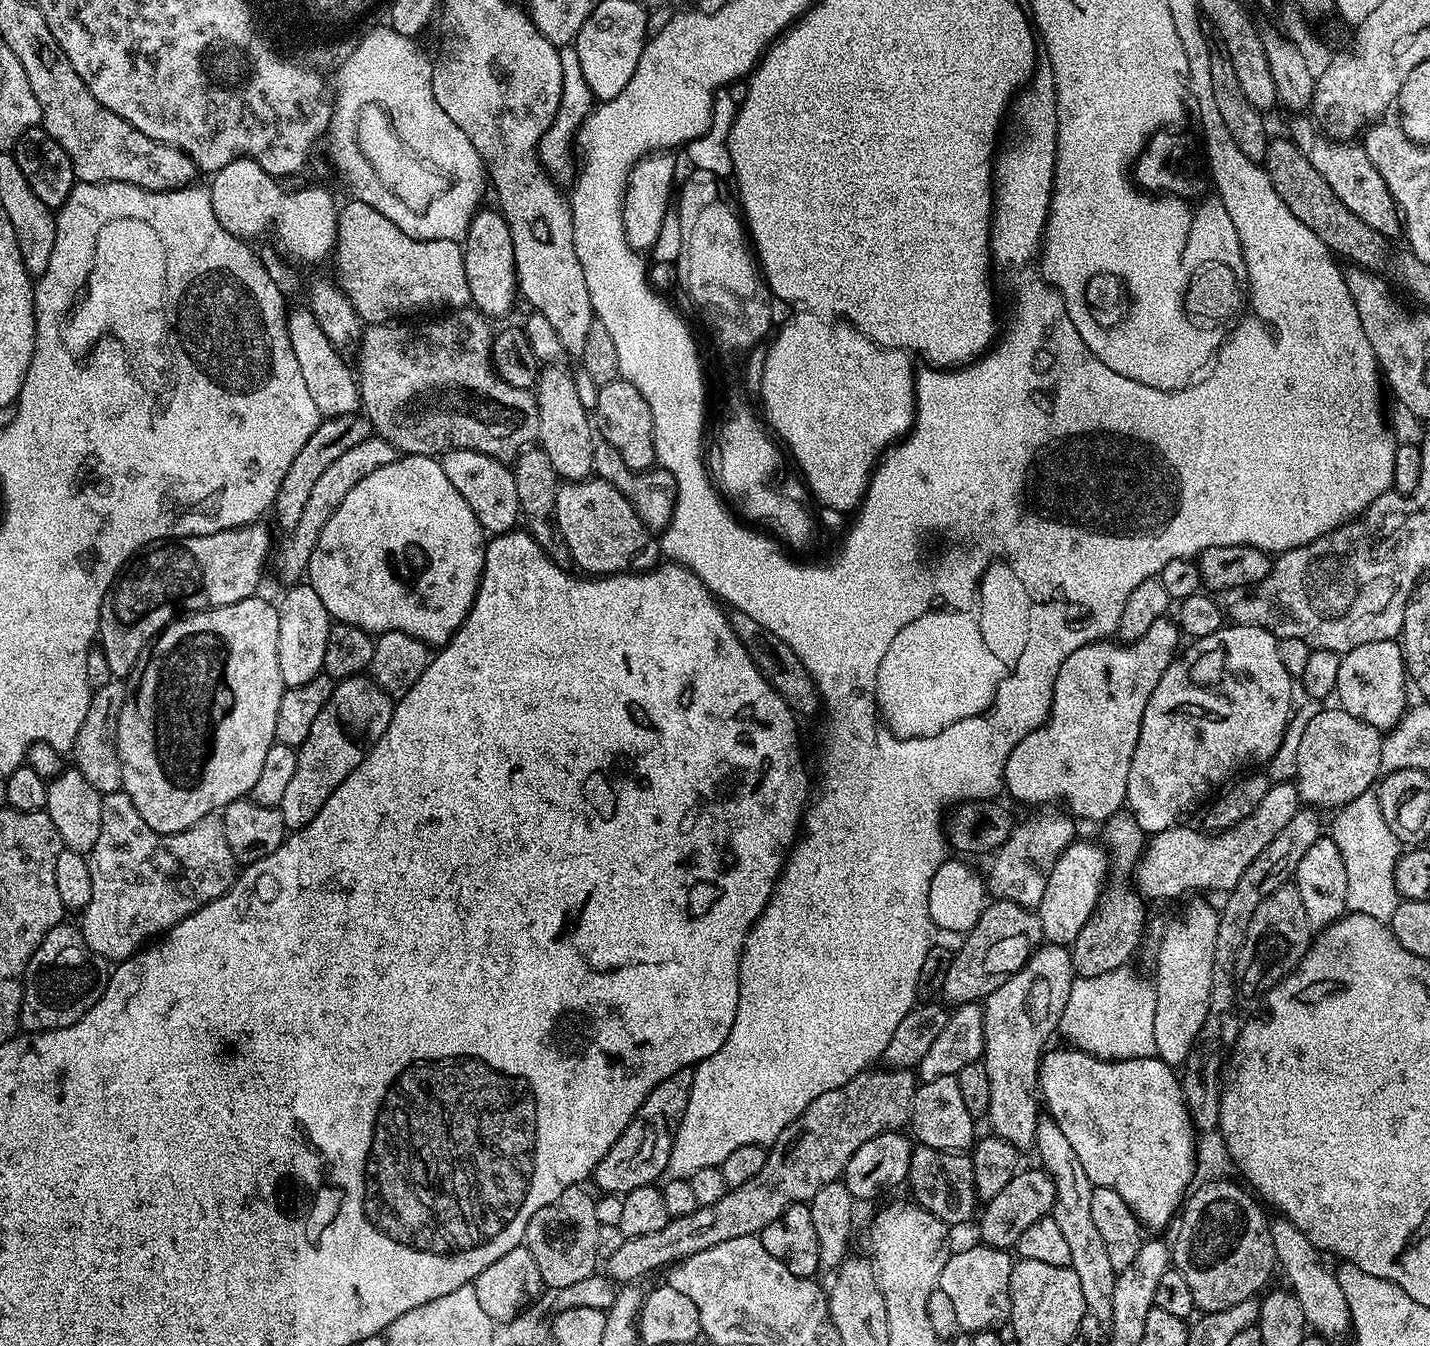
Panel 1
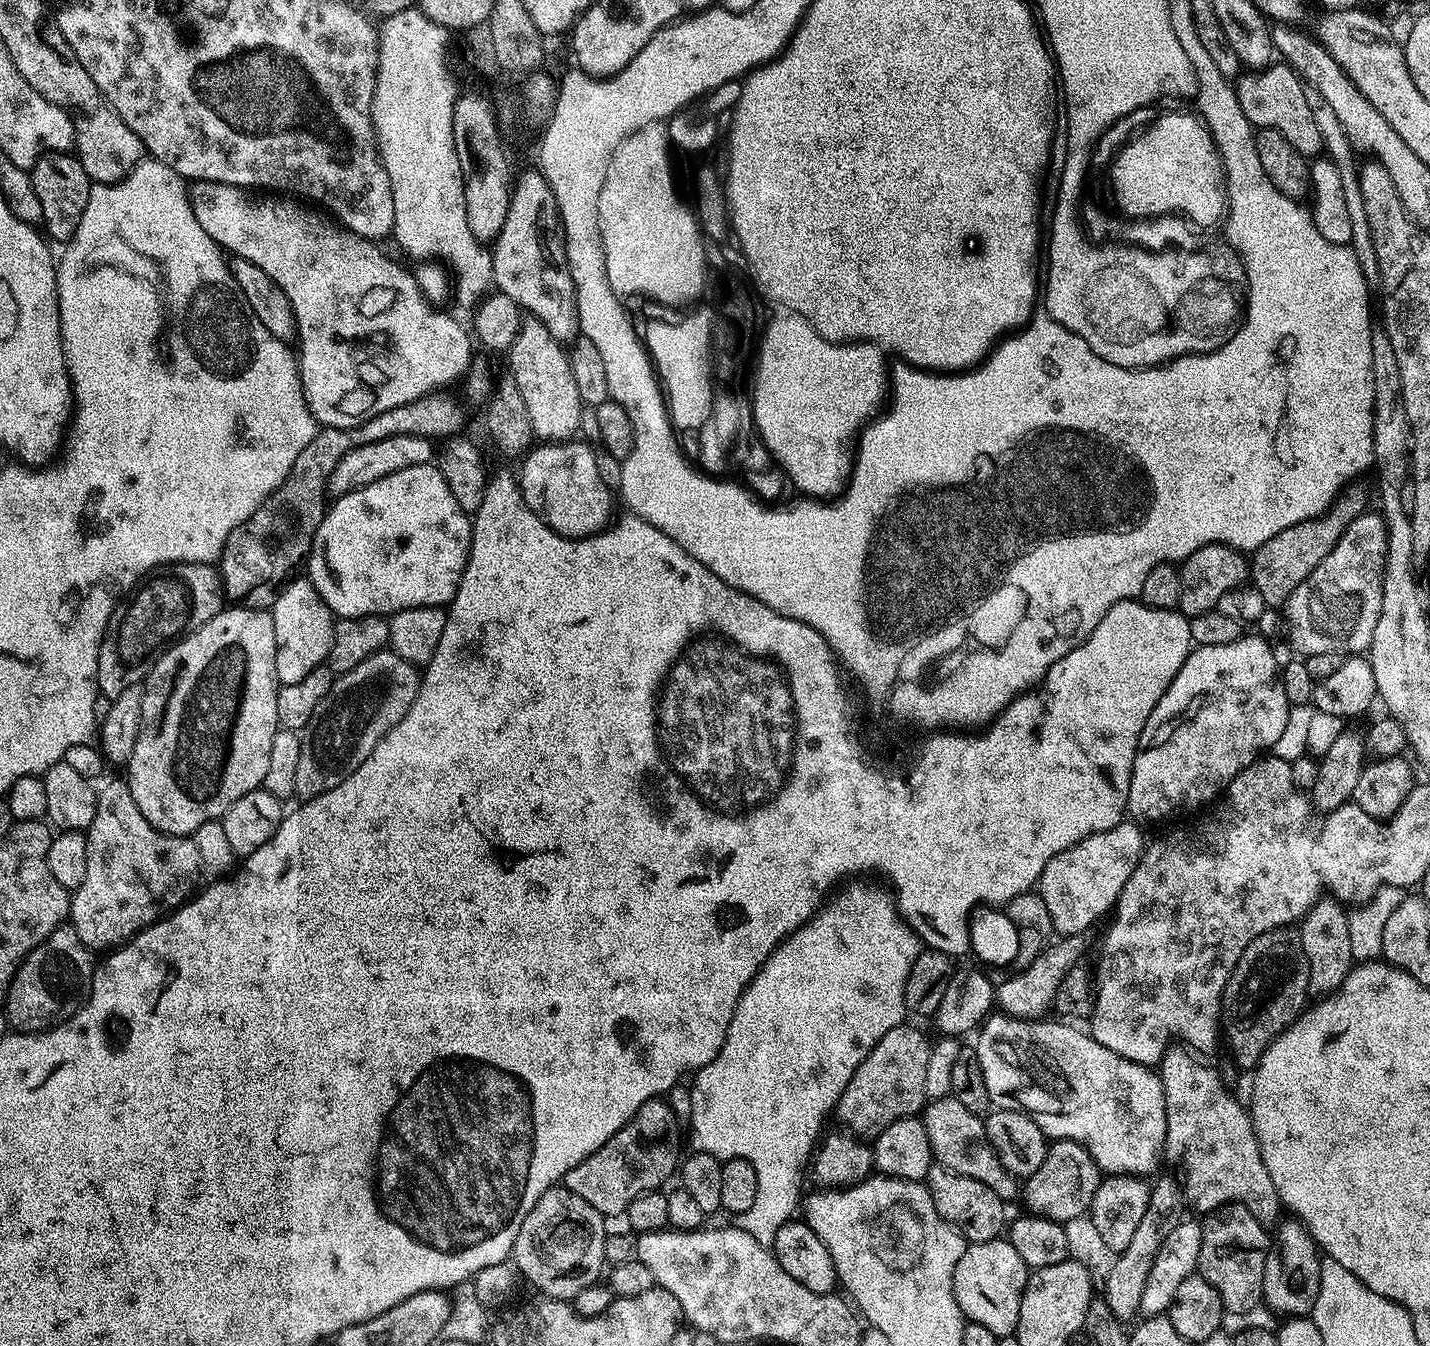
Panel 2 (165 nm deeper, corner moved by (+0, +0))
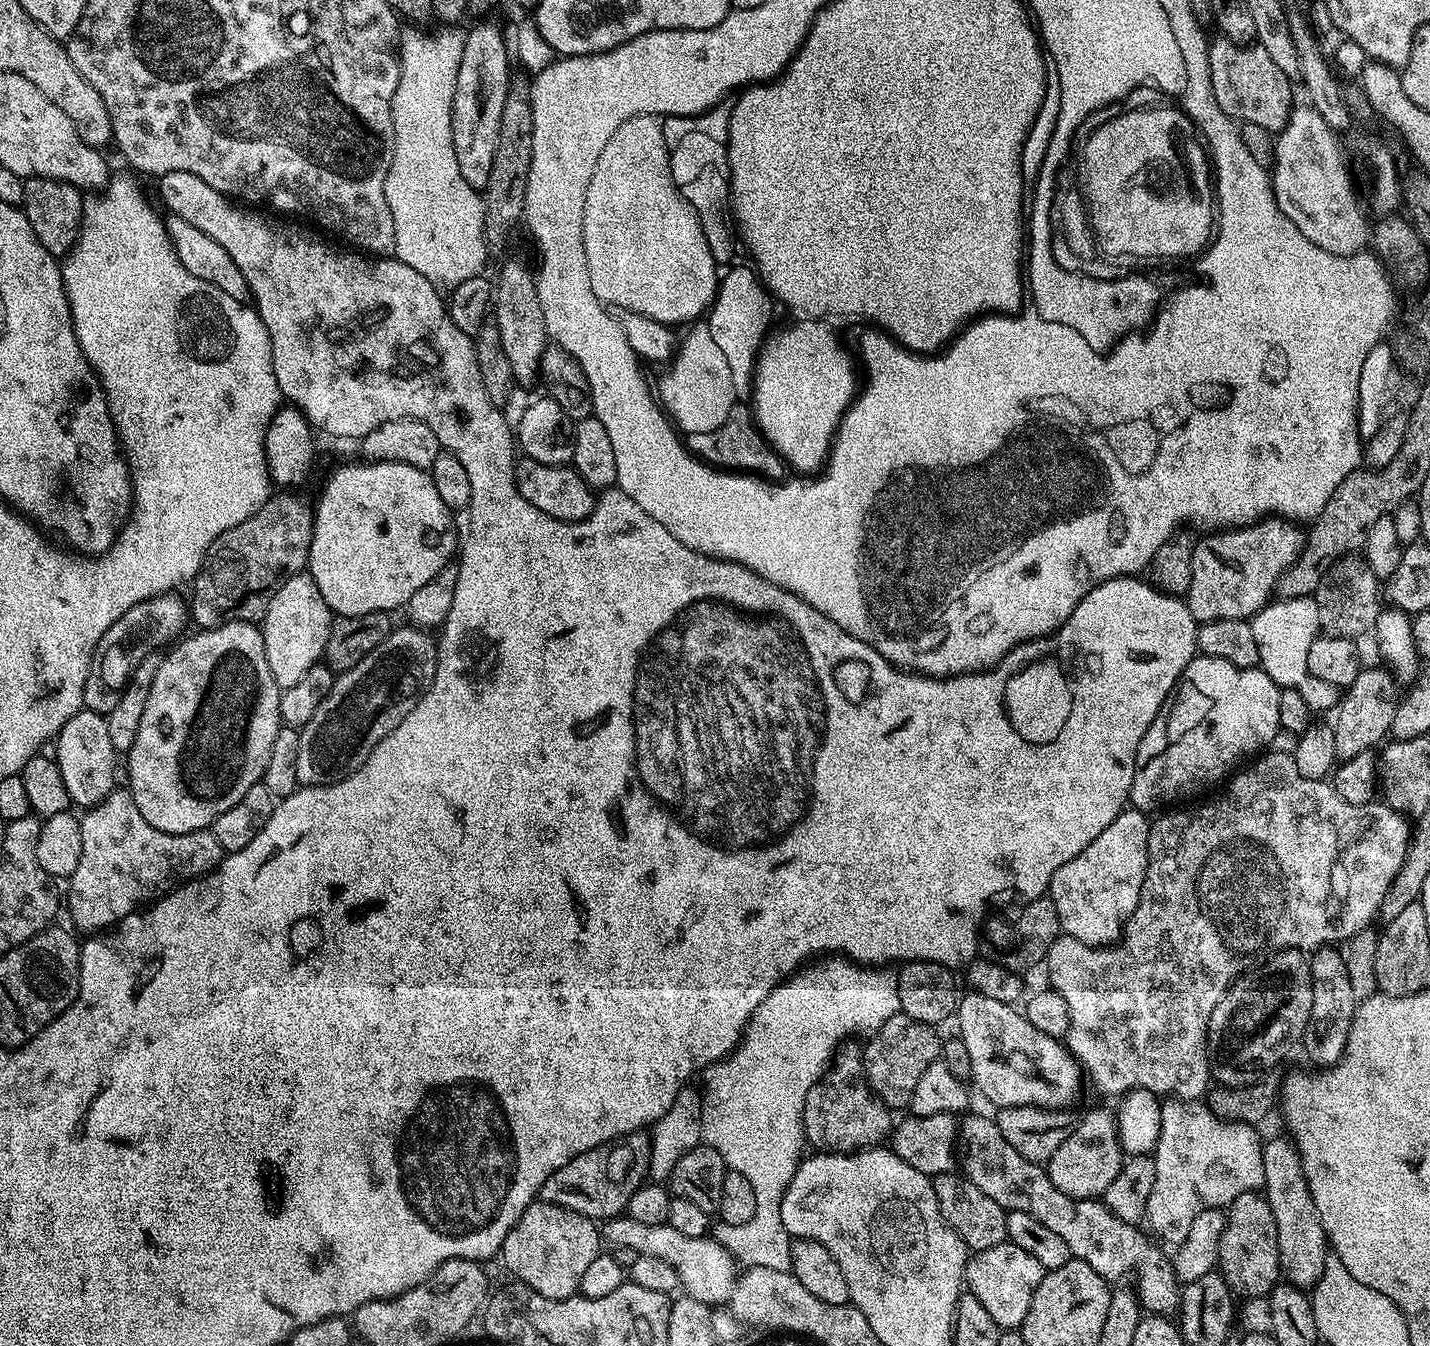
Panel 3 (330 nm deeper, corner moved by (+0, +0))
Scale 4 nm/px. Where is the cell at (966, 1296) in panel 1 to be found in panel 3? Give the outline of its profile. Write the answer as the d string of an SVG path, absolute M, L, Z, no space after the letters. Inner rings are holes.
M1005 1242L990 1246L990 1250L969 1255L968 1263L964 1266L964 1284L967 1291L972 1292L978 1302L982 1302L982 1307L1000 1329L1019 1329L1026 1318L1026 1310L1030 1310L1030 1298L1034 1298L1034 1290L1038 1290L1045 1271L1038 1258Z

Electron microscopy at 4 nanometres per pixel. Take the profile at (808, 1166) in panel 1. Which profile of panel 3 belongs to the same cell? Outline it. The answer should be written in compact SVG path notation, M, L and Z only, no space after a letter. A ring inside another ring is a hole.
M898 1014L867 1037L862 1048L864 1079L868 1081L872 1093L889 1109L903 1109L908 1105L914 1094L914 1086L918 1086L918 1078L922 1078L926 1066L930 1066L941 1055L942 1040L936 1037L936 1032L937 1029L931 1024Z

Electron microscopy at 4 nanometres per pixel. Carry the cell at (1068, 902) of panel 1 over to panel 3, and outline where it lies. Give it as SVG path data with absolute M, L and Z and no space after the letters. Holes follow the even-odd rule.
M1128 806L1118 813L1114 822L1090 842L1070 862L1055 868L1052 881L1048 883L1047 895L1054 902L1054 911L1058 914L1061 933L1070 938L1078 938L1078 942L1088 944L1091 948L1111 946L1120 939L1124 923L1128 921L1128 915L1136 909L1140 901L1142 882L1146 878L1146 866L1148 865L1148 829L1150 820L1145 813Z

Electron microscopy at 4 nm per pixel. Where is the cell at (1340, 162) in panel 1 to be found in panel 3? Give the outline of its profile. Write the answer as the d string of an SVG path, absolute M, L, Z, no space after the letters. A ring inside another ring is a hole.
M1217 35L1208 45L1210 76L1218 106L1226 115L1241 125L1254 123L1279 134L1288 124L1288 115L1294 107L1293 81L1270 59L1270 54L1259 46L1235 44L1224 35Z

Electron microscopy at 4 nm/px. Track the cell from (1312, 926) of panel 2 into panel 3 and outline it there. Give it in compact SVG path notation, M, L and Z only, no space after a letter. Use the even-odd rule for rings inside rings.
M1332 946L1315 949L1310 956L1312 969L1312 1005L1308 1025L1304 1027L1302 1045L1308 1055L1309 1065L1323 1070L1332 1067L1342 1058L1346 1048L1348 1030L1358 1001L1350 990L1350 978L1346 978L1346 962L1343 951Z

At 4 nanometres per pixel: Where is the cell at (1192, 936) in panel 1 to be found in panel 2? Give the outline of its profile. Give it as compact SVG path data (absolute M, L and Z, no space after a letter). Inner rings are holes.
M1179 1046L1169 1047L1168 1051L1160 1057L1158 1061L1158 1075L1160 1078L1160 1085L1164 1091L1164 1101L1166 1102L1166 1138L1164 1143L1167 1151L1170 1153L1177 1152L1180 1155L1180 1160L1184 1163L1184 1174L1182 1176L1182 1183L1184 1185L1184 1199L1189 1209L1197 1208L1200 1214L1207 1214L1213 1212L1216 1208L1221 1208L1224 1204L1241 1203L1245 1208L1250 1210L1250 1214L1254 1214L1254 1218L1260 1221L1265 1226L1272 1226L1281 1219L1282 1205L1280 1202L1280 1195L1278 1190L1274 1190L1274 1182L1270 1178L1270 1174L1266 1170L1266 1162L1262 1162L1262 1150L1258 1146L1258 1138L1254 1134L1254 1126L1252 1125L1252 1118L1247 1107L1244 1108L1231 1096L1230 1093L1224 1089L1224 1084L1220 1081L1220 1076L1208 1064L1203 1064L1199 1055L1193 1054L1187 1047Z

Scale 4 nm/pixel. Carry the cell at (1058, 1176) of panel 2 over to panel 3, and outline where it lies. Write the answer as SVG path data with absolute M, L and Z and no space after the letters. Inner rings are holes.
M1092 1108L1084 1117L1081 1115L1077 1119L1066 1142L1062 1142L1062 1146L1058 1146L1058 1150L1054 1150L1054 1154L1046 1161L1046 1171L1050 1182L1054 1182L1054 1186L1058 1186L1058 1190L1062 1190L1062 1194L1075 1200L1094 1200L1103 1197L1106 1186L1110 1186L1110 1182L1114 1182L1125 1159L1126 1153L1120 1146L1120 1138L1116 1131L1115 1115L1111 1111L1108 1113L1104 1108Z

